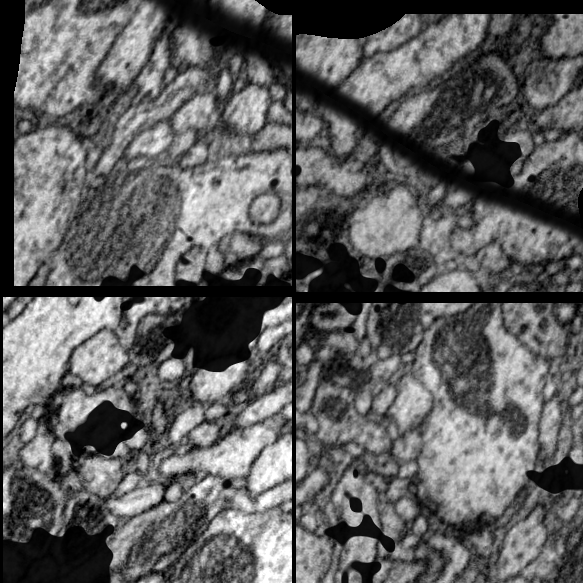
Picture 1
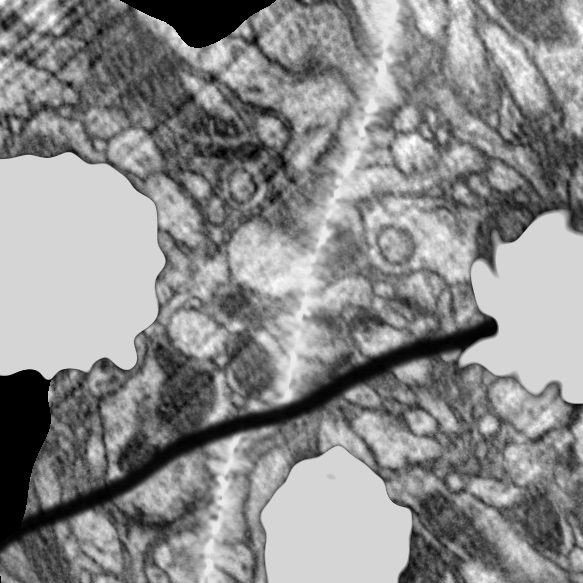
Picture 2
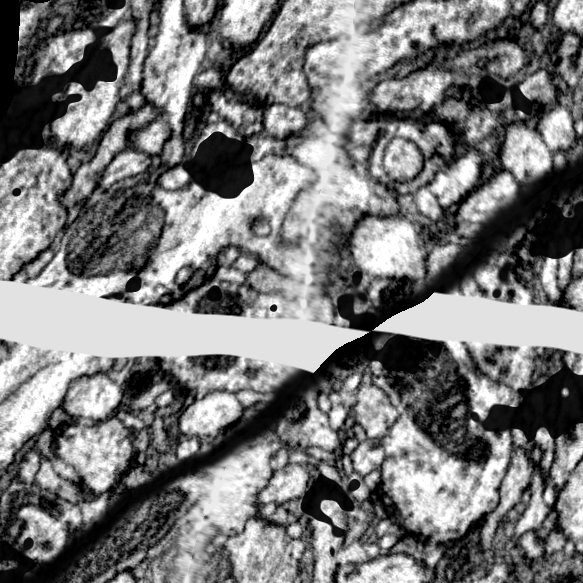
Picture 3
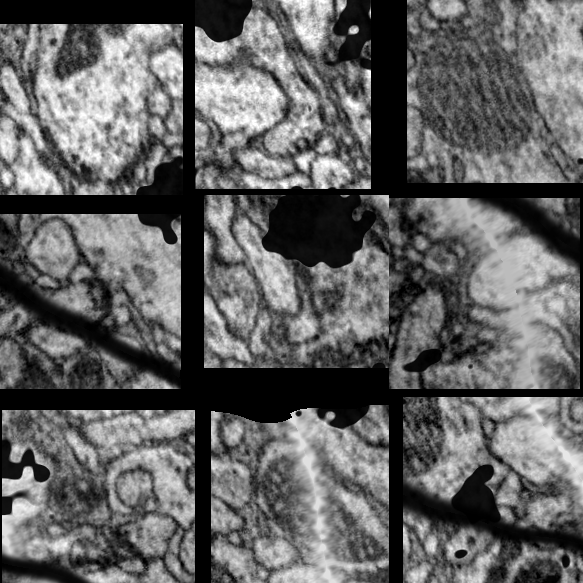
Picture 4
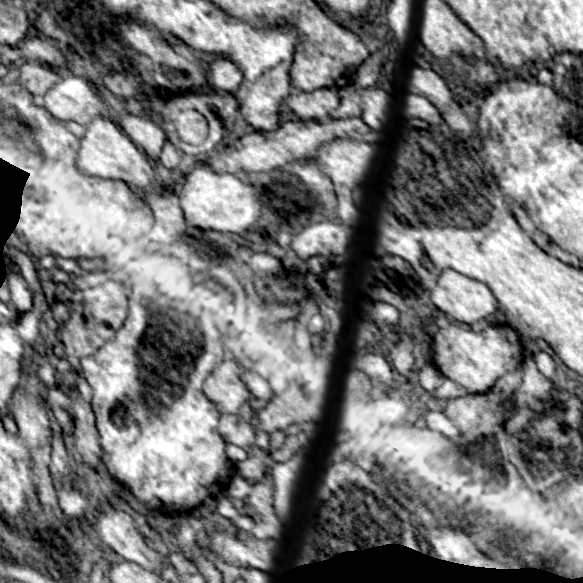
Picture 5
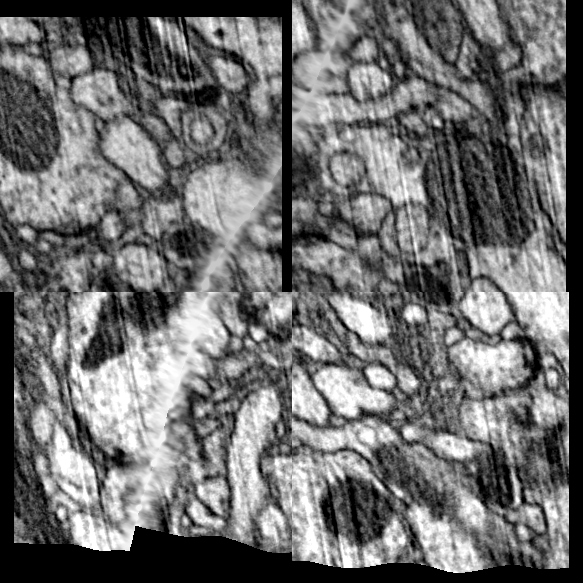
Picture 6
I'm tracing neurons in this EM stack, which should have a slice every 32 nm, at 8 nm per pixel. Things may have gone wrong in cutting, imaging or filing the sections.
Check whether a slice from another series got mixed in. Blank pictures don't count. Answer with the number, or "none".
none

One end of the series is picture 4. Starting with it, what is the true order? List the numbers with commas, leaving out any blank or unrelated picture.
4, 6, 2, 1, 5, 3

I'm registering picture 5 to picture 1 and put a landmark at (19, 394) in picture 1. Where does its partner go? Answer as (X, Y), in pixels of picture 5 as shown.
(551, 328)

